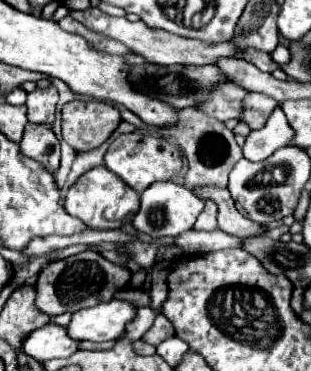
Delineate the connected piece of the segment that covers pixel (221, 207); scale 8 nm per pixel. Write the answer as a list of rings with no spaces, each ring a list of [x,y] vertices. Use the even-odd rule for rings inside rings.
[[[195,187],[197,197],[201,199],[211,199],[217,203],[217,221],[219,229],[235,235],[235,237],[253,237],[253,235],[263,235],[265,229],[261,229],[259,223],[249,221],[245,215],[241,215],[235,209],[233,199],[229,197],[227,189],[217,189],[217,187]]]

